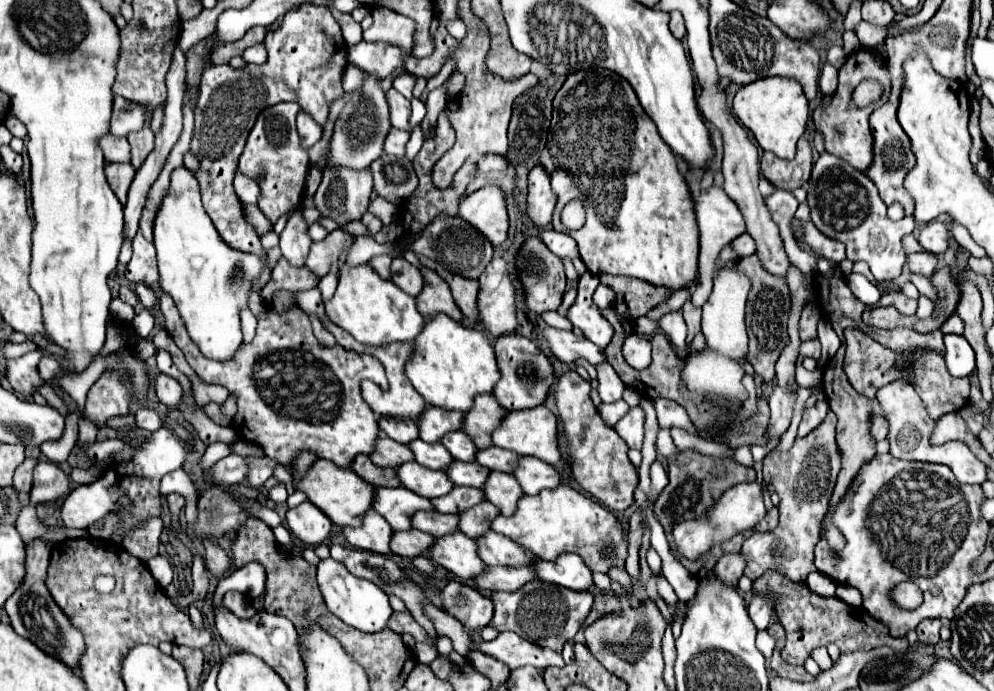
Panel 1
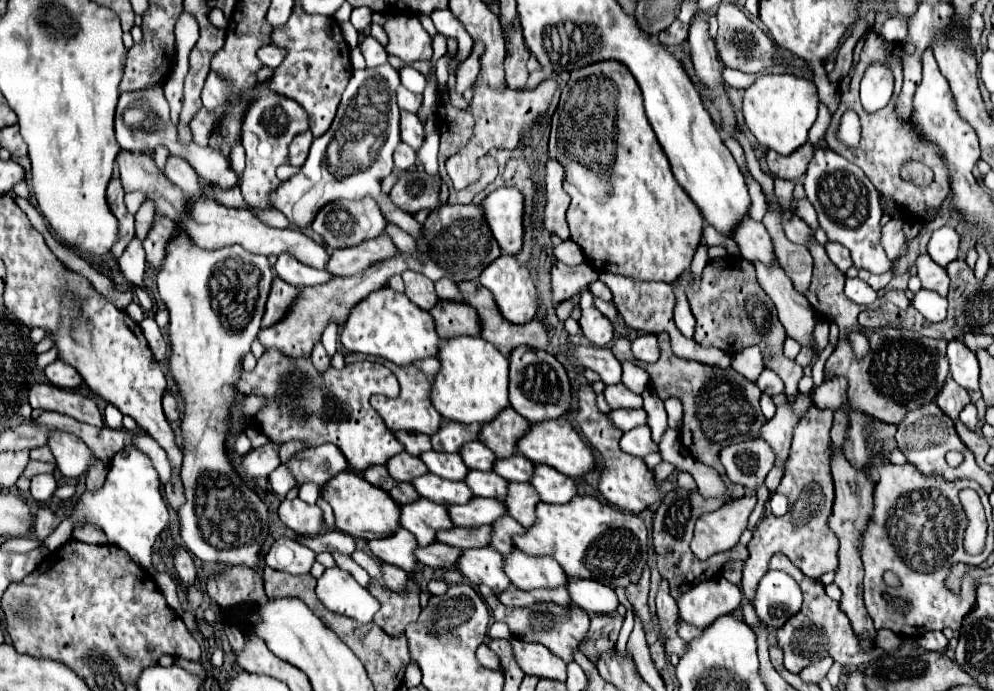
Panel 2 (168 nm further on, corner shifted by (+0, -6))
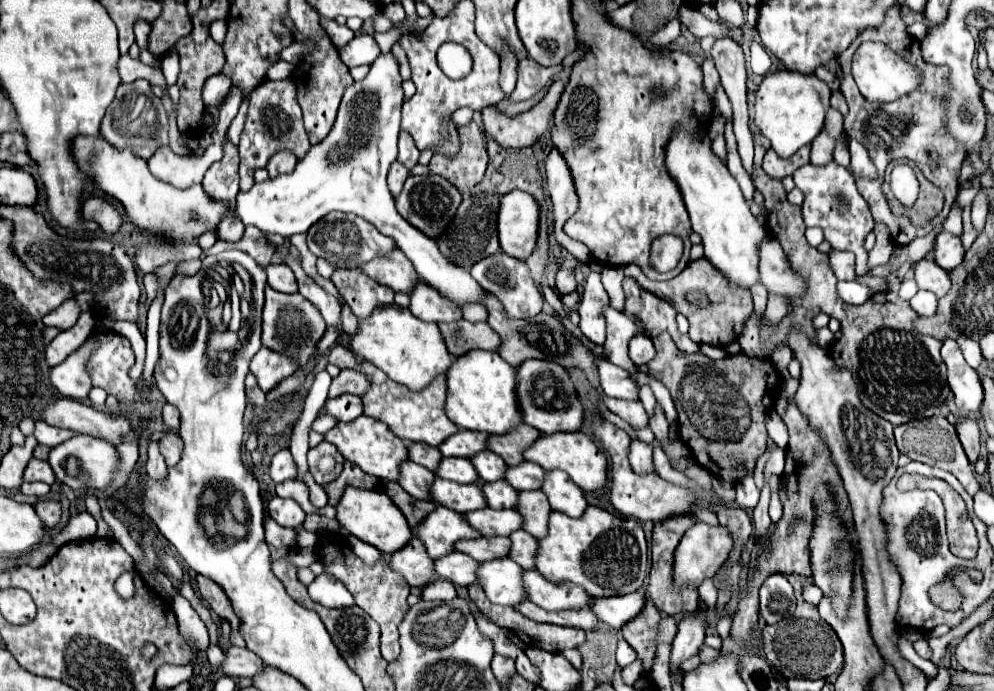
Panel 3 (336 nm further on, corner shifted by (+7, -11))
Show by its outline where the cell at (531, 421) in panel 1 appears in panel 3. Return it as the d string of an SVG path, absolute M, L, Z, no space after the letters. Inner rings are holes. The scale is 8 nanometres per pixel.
M558 432L558 434L542 434L532 446L524 450L524 458L528 462L536 462L546 472L548 470L564 470L576 486L584 492L594 492L606 482L606 456L594 444L594 440L582 432Z

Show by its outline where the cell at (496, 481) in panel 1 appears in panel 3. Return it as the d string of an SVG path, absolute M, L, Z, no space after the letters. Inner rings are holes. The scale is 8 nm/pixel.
M526 490L518 492L518 506L516 510L522 516L522 528L532 534L534 538L542 538L548 532L548 514L550 504L544 492L540 490Z

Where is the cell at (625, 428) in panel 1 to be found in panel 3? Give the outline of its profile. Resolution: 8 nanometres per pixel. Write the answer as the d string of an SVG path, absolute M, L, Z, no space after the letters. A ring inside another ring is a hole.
M632 440L630 444L630 452L628 452L628 460L630 460L630 466L636 474L646 474L646 472L652 472L652 450L654 450L656 442L652 444L646 444L646 442L640 442L640 440Z

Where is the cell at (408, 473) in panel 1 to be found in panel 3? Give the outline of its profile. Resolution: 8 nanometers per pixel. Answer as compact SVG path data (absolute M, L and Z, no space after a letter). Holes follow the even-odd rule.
M436 478L434 484L428 490L430 490L430 500L432 502L436 502L440 506L446 506L446 508L450 508L454 512L460 512L460 514L466 514L466 512L472 512L472 510L478 510L478 508L486 506L484 494L480 492L478 484L462 486L458 482Z

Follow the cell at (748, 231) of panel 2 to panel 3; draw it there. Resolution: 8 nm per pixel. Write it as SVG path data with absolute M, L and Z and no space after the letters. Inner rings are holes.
M766 236L760 242L760 282L770 294L804 294L804 280L790 270L790 262L774 236Z

